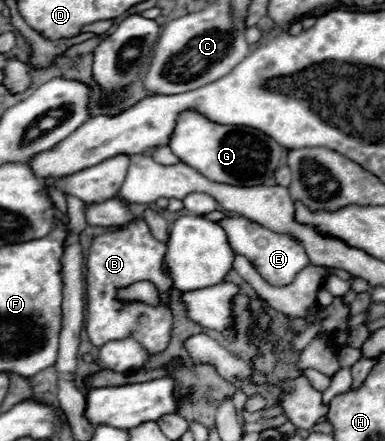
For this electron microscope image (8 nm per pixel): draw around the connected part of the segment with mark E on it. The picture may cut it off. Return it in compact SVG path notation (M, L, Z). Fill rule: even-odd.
M226 217L220 221L220 225L226 229L226 235L234 253L244 255L270 285L288 285L306 265L310 265L310 259L304 247L290 235L274 233L246 217Z

